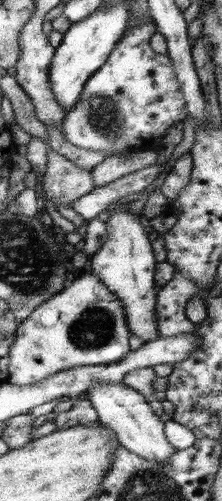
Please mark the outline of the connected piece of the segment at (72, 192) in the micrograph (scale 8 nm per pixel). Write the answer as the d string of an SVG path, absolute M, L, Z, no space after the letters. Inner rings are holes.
M48 145L47 168L43 176L41 188L49 202L53 205L69 205L93 191L92 175L88 170L81 170L65 156L51 150Z

